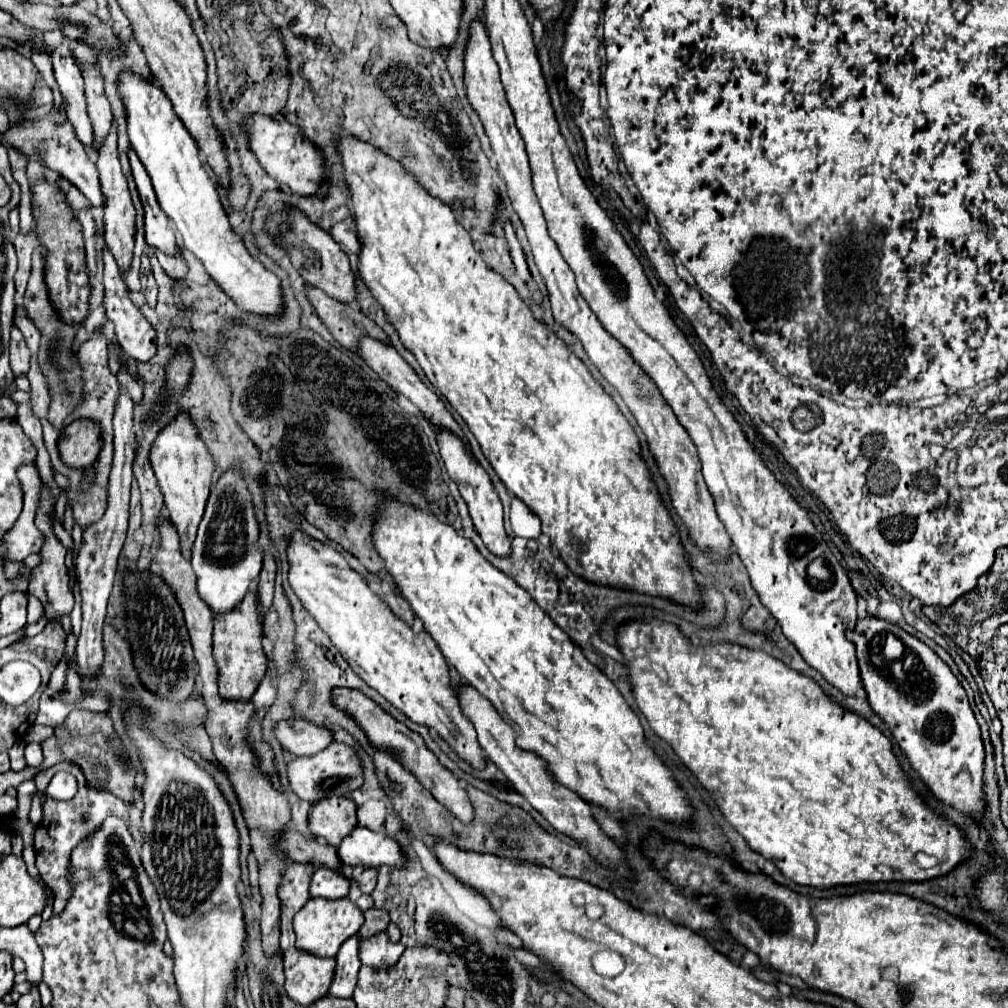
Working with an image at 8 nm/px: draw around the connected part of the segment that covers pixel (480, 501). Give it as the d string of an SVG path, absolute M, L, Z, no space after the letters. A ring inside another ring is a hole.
M433 424L433 432L435 432L435 438L437 438L437 444L439 444L439 454L445 462L445 468L451 476L451 480L459 486L459 492L463 496L463 500L467 502L469 506L469 514L473 518L473 524L475 524L475 530L481 534L485 546L497 554L497 556L505 556L511 552L511 544L509 544L509 538L507 538L507 532L503 528L503 508L501 508L501 502L499 502L499 496L491 484L491 478L489 474L483 470L483 466L477 462L477 458L473 456L469 444L459 436L455 434L453 430L449 428L443 428L443 426L435 426Z

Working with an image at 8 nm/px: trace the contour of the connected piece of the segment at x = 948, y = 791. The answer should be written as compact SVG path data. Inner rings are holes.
M857 618L855 628L847 630L847 638L857 648L861 680L873 712L889 726L925 788L941 804L951 806L981 826L987 806L983 782L985 746L967 694L951 668L925 642L885 620ZM887 634L895 634L907 648L897 660L883 658Z

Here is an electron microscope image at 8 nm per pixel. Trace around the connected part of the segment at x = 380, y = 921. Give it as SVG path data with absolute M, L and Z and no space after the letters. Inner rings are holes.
M371 908L365 912L365 924L357 932L357 938L365 940L365 938L373 936L375 932L383 932L387 928L387 924L389 924L389 914L385 914L385 910Z

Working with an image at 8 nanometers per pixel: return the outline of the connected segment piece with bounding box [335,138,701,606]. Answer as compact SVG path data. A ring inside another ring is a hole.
M337 138L335 142L337 142L337 152L341 156L341 162L343 162L343 174L345 174L347 186L349 186L353 218L355 218L357 236L361 242L361 250L359 250L361 280L369 288L371 296L385 310L385 314L387 314L389 322L393 324L393 328L397 330L403 346L417 358L427 380L449 400L449 404L467 422L469 430L481 444L485 458L489 460L489 464L493 466L493 470L497 472L501 482L507 486L507 490L513 492L519 500L523 500L541 518L543 534L547 534L551 538L553 546L561 552L559 556L563 558L563 562L567 562L567 566L571 568L573 574L577 574L589 582L595 582L595 584L629 588L629 590L647 592L653 596L659 594L659 596L667 596L681 604L699 606L701 604L699 588L697 588L693 574L689 572L687 556L681 548L677 528L675 528L669 512L665 510L655 484L649 478L649 470L641 458L639 440L637 440L633 428L629 426L627 418L619 412L617 404L611 400L611 396L601 388L601 384L597 384L597 380L591 376L587 366L579 358L575 358L575 354L565 346L563 340L559 340L545 324L537 324L529 306L519 298L517 290L511 284L507 284L507 280L501 274L495 274L481 260L479 252L475 250L475 246L471 242L471 236L455 220L451 206L445 206L445 202L441 202L439 198L433 198L431 194L425 194L425 188L413 178L413 174L405 172L405 166L401 166L401 162L397 162L395 158L389 158L389 154L385 154L383 150L377 150L377 146L369 146L369 142L361 142L359 138Z

